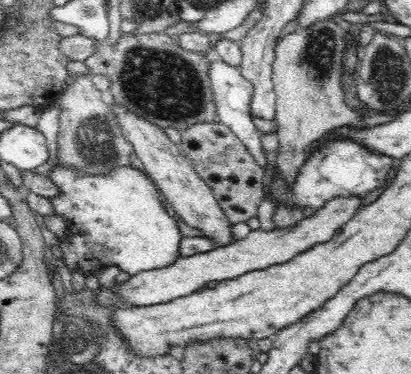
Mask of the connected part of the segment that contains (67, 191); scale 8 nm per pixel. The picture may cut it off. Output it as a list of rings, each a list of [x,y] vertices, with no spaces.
[[[57,163],[52,167],[52,171],[47,173],[49,178],[58,186],[59,194],[56,198],[51,199],[53,204],[53,209],[55,213],[59,214],[64,218],[66,222],[66,232],[62,239],[60,239],[59,245],[64,252],[63,261],[66,263],[69,271],[72,273],[73,270],[80,270],[83,277],[88,277],[86,274],[101,272],[106,267],[115,266],[120,270],[120,283],[128,281],[130,277],[136,277],[140,273],[148,273],[148,271],[162,271],[162,269],[170,269],[174,267],[182,257],[194,257],[194,255],[182,255],[181,241],[184,241],[186,237],[182,234],[181,229],[179,229],[178,219],[174,219],[174,215],[170,215],[168,209],[172,206],[167,207],[168,200],[164,198],[164,194],[160,192],[160,188],[156,185],[156,182],[145,172],[134,168],[131,165],[118,167],[118,169],[110,171],[110,173],[104,173],[102,175],[94,175],[93,173],[88,173],[83,169],[72,169],[71,167],[65,167],[61,163]]]

